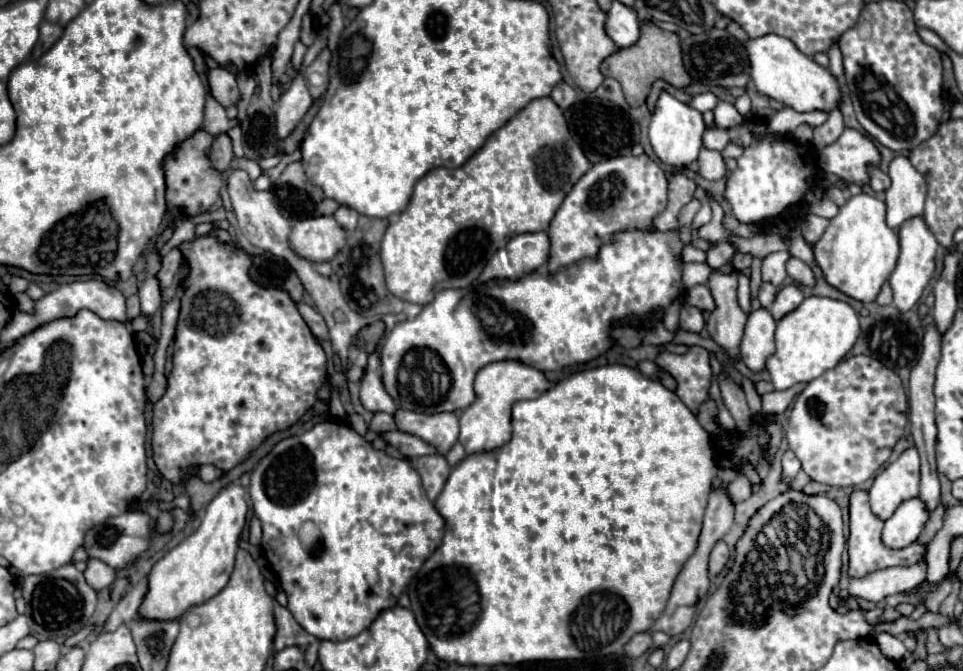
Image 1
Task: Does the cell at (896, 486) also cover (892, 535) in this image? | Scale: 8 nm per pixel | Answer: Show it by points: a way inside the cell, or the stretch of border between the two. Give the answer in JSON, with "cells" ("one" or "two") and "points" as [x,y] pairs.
{"cells":"two","points":[[885,520],[889,519],[894,514],[894,511],[896,511],[896,509],[904,501],[907,501],[909,498],[919,496]]}

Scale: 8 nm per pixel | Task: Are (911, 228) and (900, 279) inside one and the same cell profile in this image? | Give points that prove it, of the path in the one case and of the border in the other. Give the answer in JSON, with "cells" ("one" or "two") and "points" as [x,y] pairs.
{"cells":"one","points":[[911,254]]}

